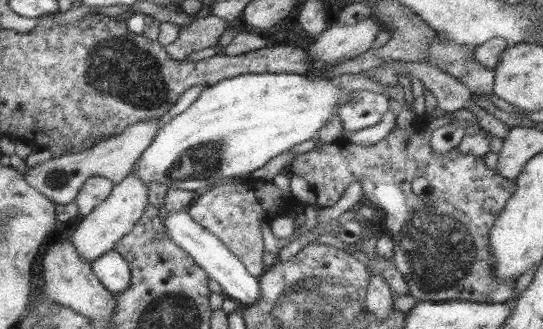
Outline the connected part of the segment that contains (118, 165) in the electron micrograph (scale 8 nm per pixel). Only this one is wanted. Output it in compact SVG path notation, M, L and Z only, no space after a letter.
M153 119L149 123L135 123L120 134L101 140L85 151L66 153L61 157L41 162L34 168L28 167L24 178L57 206L71 204L83 182L92 175L99 174L101 177L111 179L114 185L125 179L140 155L152 145L153 138L156 137L159 129L157 124L159 124L159 119Z

